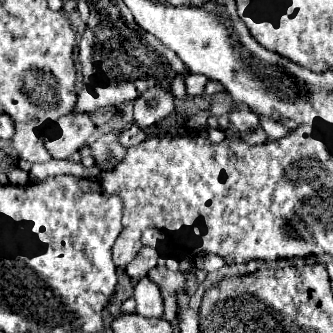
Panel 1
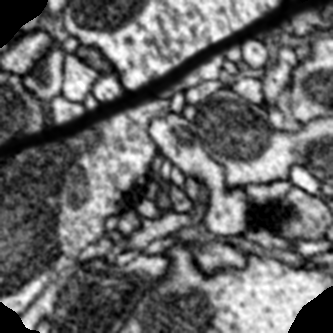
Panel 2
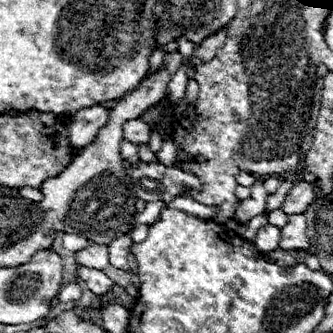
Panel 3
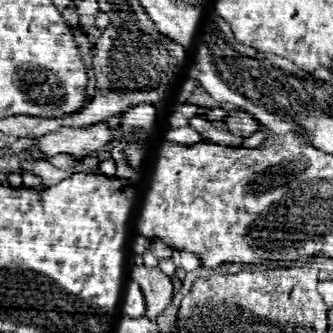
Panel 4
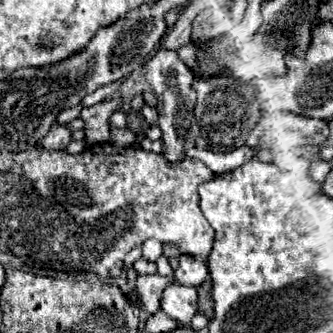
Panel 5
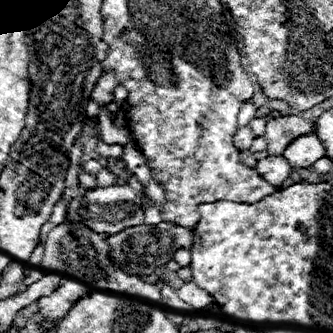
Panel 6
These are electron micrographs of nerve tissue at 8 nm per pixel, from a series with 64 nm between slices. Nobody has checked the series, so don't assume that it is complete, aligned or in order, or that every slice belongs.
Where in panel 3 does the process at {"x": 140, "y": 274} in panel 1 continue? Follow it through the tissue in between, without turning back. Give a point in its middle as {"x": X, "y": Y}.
{"x": 268, "y": 237}

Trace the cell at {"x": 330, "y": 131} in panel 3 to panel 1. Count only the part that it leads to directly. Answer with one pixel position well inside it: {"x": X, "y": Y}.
{"x": 264, "y": 325}

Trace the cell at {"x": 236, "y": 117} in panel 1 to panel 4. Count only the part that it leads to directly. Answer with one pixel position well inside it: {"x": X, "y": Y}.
{"x": 239, "y": 123}

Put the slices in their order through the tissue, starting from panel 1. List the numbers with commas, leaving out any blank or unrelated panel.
1, 4, 6, 5, 2, 3

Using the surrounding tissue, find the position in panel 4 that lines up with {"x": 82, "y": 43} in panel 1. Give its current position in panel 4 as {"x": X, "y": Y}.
{"x": 98, "y": 46}

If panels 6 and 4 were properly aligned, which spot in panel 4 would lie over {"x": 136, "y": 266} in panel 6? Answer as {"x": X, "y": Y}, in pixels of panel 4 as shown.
{"x": 117, "y": 119}

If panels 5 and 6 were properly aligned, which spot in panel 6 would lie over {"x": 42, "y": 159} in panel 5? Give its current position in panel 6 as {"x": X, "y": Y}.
{"x": 127, "y": 58}

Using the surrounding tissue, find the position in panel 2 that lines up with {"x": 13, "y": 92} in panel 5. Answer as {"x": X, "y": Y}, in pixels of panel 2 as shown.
{"x": 113, "y": 311}

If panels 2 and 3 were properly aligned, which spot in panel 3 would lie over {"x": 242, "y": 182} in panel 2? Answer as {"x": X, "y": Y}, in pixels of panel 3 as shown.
{"x": 78, "y": 164}

